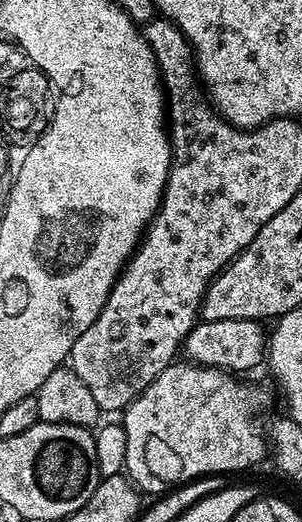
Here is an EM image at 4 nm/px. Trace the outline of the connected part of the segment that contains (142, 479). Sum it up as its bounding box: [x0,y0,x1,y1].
[121,360,268,496]

